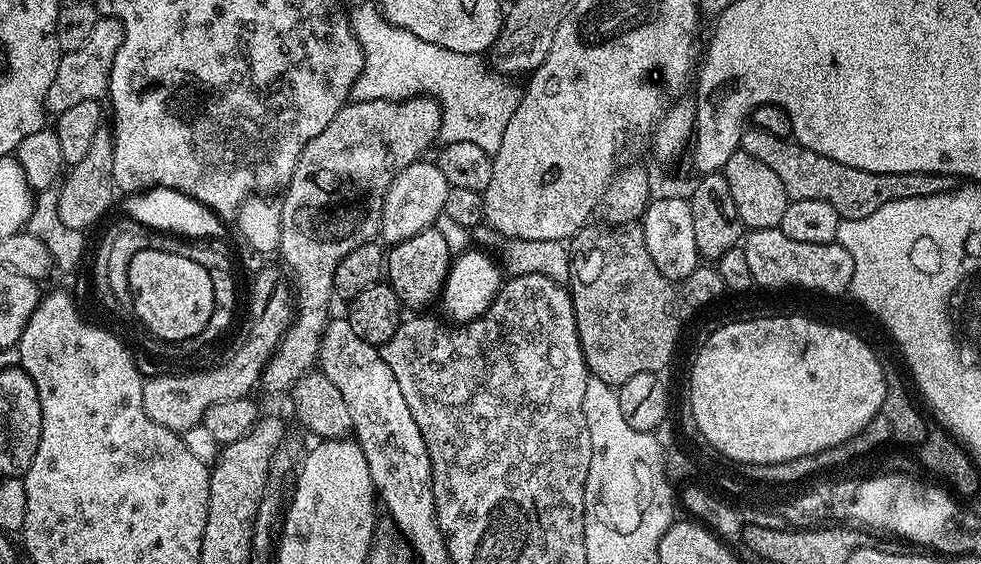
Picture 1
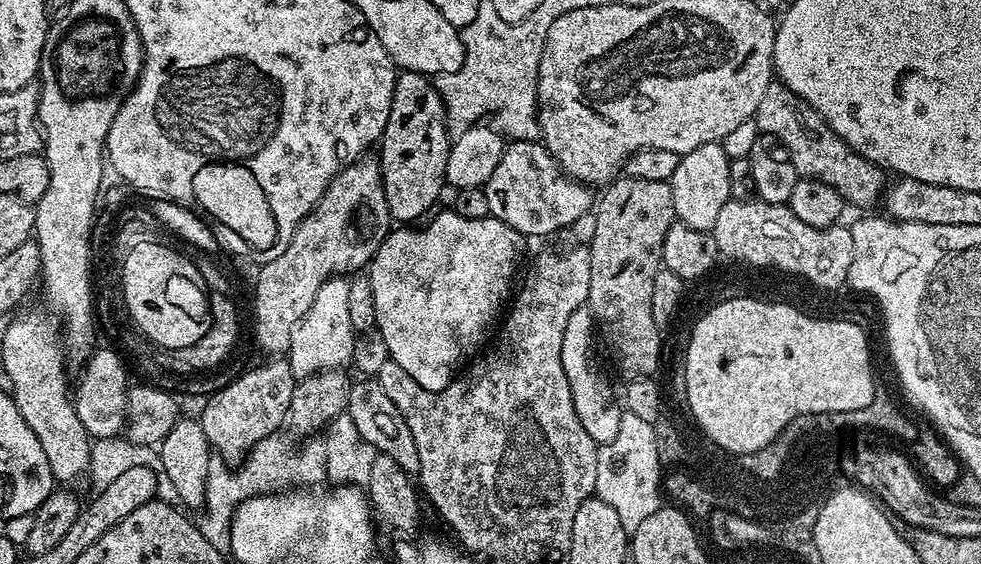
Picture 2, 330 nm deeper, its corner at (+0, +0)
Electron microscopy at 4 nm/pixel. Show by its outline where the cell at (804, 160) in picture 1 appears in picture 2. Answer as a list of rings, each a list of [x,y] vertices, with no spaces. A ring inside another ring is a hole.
[[[773,86],[766,94],[762,94],[754,124],[764,131],[765,137],[788,149],[797,177],[821,180],[844,197],[851,207],[853,204],[856,208],[868,208],[875,200],[877,203],[883,197],[886,187],[885,169],[858,155],[845,140],[834,134],[834,130],[830,130],[828,123],[808,103],[788,88]]]

